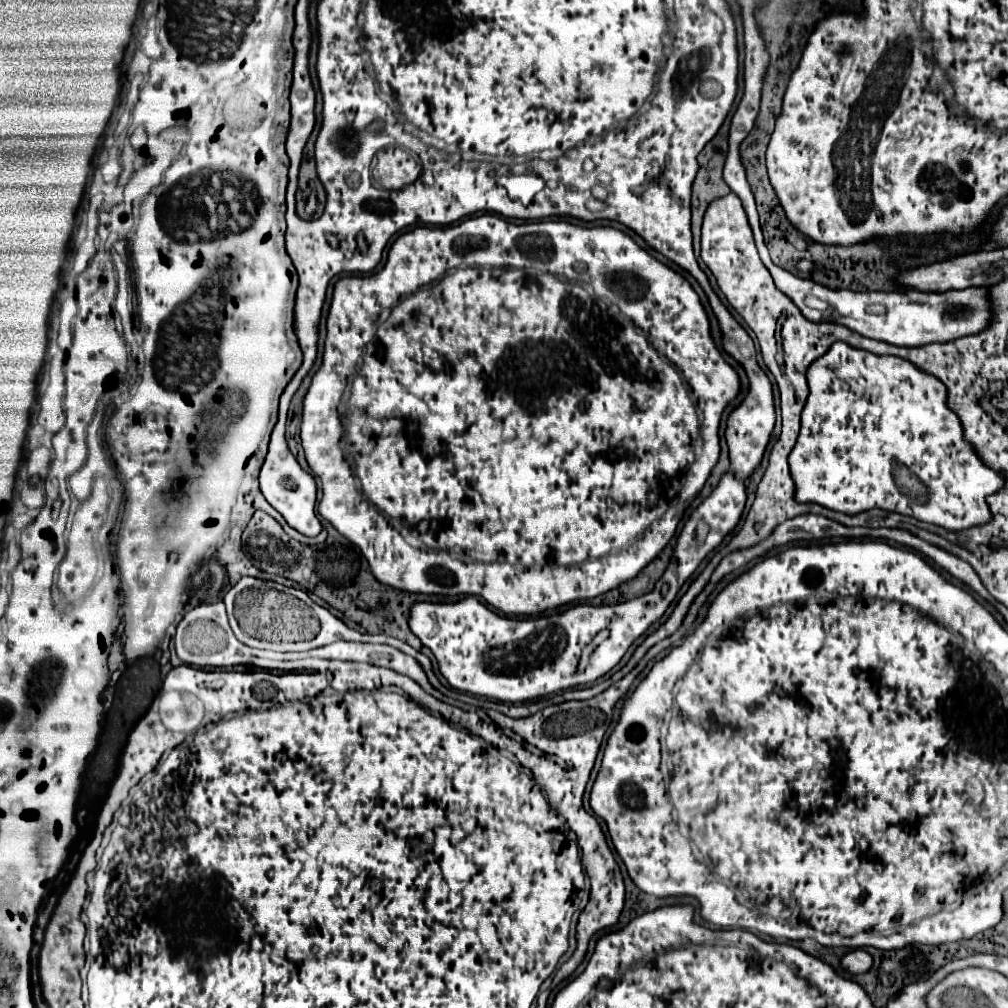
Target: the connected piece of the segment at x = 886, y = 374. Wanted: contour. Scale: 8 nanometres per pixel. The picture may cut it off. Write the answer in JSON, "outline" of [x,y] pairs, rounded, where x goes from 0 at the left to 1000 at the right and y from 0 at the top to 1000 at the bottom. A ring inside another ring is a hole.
{"outline":[[[832,338],[803,364],[801,378],[805,390],[795,412],[793,436],[783,451],[783,463],[791,483],[789,495],[793,499],[813,499],[842,511],[872,503],[934,521],[941,527],[953,527],[983,515],[977,493],[995,483],[995,471],[977,463],[955,436],[955,424],[949,412],[939,404],[939,386],[932,376],[912,368],[898,356],[866,352]],[[890,459],[906,467],[906,471],[920,483],[922,489],[916,501],[906,505],[904,495],[890,485],[886,475],[886,463]]]}

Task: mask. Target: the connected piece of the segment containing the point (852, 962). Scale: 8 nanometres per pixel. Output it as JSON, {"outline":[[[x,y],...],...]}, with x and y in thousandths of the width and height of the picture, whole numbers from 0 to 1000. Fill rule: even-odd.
{"outline":[[[848,941],[848,943],[842,943],[840,947],[836,947],[834,951],[834,959],[842,965],[842,967],[852,967],[852,965],[860,965],[864,961],[864,947],[856,941]]]}

